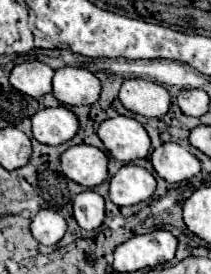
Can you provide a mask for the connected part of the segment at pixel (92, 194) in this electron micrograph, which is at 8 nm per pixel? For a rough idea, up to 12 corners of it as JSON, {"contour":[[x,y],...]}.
{"contour":[[95,190],[81,192],[73,216],[85,230],[105,220],[105,200]]}

